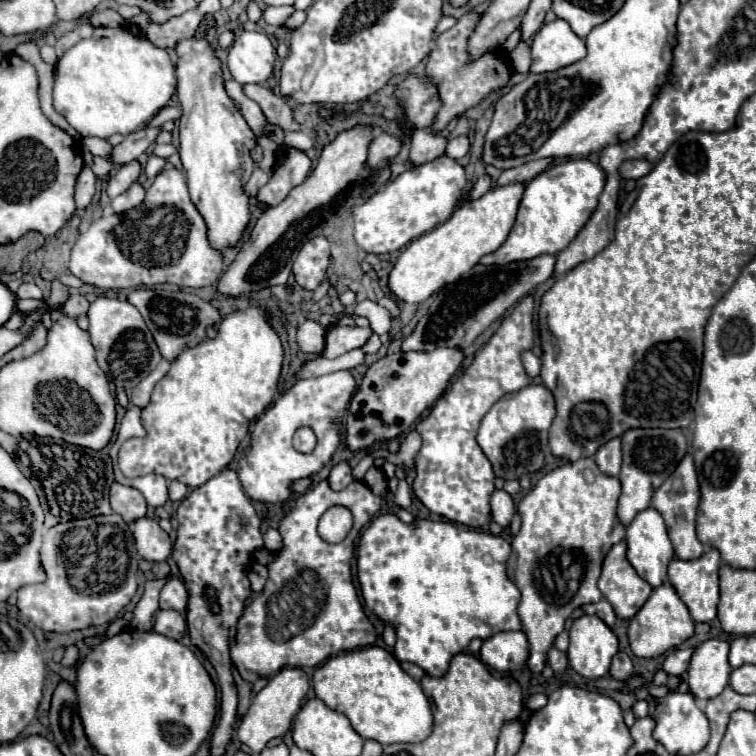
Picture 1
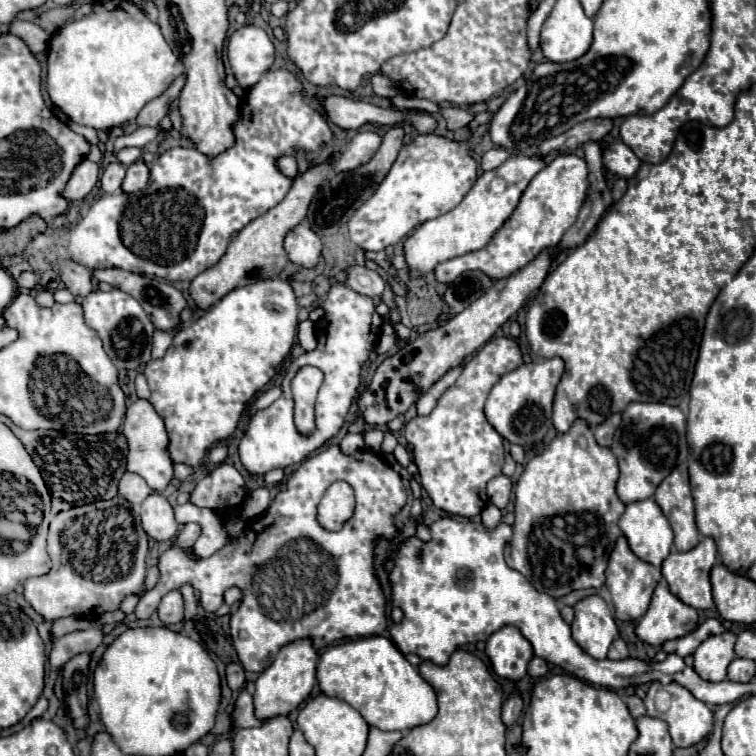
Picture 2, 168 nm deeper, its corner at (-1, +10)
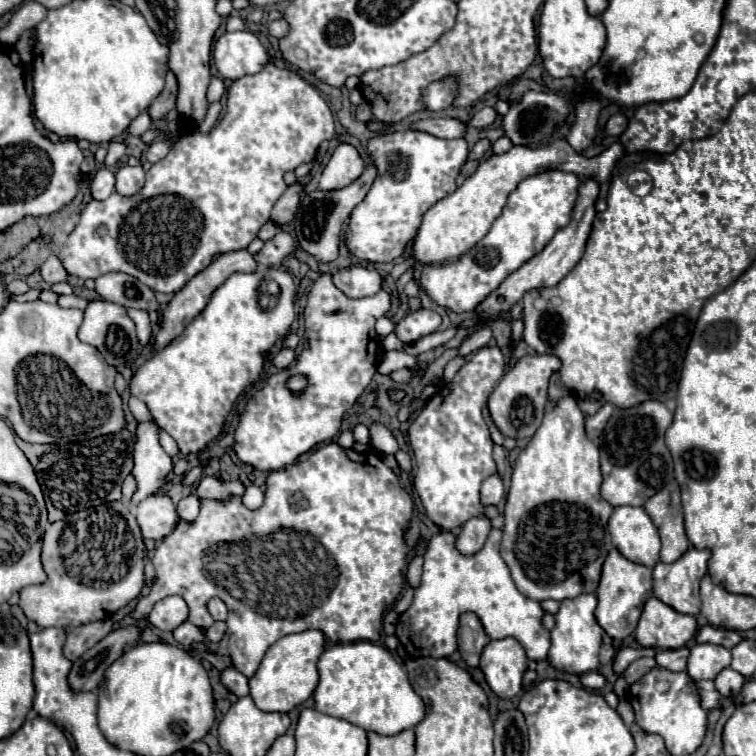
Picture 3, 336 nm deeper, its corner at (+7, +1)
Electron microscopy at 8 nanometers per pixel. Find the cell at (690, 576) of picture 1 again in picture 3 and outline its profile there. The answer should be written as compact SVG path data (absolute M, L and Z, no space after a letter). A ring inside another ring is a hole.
M688 548L680 560L672 564L658 562L654 566L654 596L682 614L696 616L700 612L698 584L706 574L710 550Z

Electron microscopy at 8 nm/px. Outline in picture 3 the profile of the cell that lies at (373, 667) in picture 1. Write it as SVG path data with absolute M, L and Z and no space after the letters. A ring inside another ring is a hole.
M372 642L334 644L324 650L318 662L320 682L314 690L316 710L342 718L366 732L384 736L414 728L426 714L422 698L412 690L404 668L394 660L388 648Z

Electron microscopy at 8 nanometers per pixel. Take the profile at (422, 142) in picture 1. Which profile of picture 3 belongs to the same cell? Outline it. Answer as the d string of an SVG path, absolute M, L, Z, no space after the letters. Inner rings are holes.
M484 106L480 112L476 112L476 114L470 118L468 126L486 128L486 126L490 126L490 124L496 120L496 116L498 116L498 112L496 112L494 108L490 108L490 106Z

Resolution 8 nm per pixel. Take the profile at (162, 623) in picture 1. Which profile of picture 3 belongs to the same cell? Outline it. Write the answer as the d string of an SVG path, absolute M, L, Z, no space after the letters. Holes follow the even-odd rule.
M168 596L164 600L160 600L154 610L150 612L148 620L166 632L176 630L182 622L188 620L188 604L184 602L182 596Z

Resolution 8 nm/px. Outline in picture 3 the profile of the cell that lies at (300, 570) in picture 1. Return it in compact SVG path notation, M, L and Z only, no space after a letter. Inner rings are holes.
M330 442L330 444L324 444L320 448L316 448L314 452L308 454L308 458L304 460L298 460L296 464L290 464L282 470L274 470L270 472L268 480L266 480L266 492L264 492L264 504L258 508L258 510L248 510L244 504L242 504L242 498L240 496L230 496L228 500L212 500L212 498L202 498L200 500L200 512L198 516L192 520L192 522L186 522L186 520L180 520L178 526L174 528L172 534L168 534L162 542L160 542L160 548L156 544L156 550L154 550L154 568L156 568L156 584L152 584L150 588L150 594L140 598L138 600L138 606L136 610L132 612L132 616L136 620L144 620L152 606L166 598L166 596L172 596L172 594L178 594L186 600L188 608L190 608L190 620L196 624L196 626L208 626L208 622L212 622L210 618L210 612L206 608L206 602L212 598L212 596L218 596L230 610L228 618L230 622L228 624L228 630L226 630L226 636L228 636L228 652L230 652L230 658L236 666L236 670L240 670L244 676L254 676L256 668L260 666L260 660L262 656L266 654L266 650L276 642L280 640L282 636L286 634L292 634L292 632L304 632L304 630L322 630L326 640L328 642L356 642L356 640L370 640L370 642L378 642L380 640L380 628L382 628L382 618L384 618L384 612L396 602L396 598L400 596L402 592L402 586L404 586L404 576L402 576L402 570L404 570L404 564L406 564L406 556L408 556L408 544L406 544L406 538L404 538L404 532L408 530L410 526L410 518L412 518L412 506L414 506L414 500L410 498L410 494L400 486L398 482L398 474L394 470L390 470L380 456L376 456L374 452L356 452L356 450L344 450L340 448L336 442ZM282 522L306 522L306 532L300 532L300 530L292 530L292 528L286 528L282 526Z

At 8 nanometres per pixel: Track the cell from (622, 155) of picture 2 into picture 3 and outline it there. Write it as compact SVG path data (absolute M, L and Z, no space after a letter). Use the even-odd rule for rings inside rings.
M554 140L546 146L512 146L506 154L490 154L486 160L480 162L478 170L466 178L462 186L458 186L452 194L438 200L432 208L426 210L422 218L422 226L418 230L418 236L412 244L414 256L422 264L446 264L456 258L460 258L464 252L468 252L476 242L480 242L492 222L500 216L508 194L528 176L540 174L544 170L564 170L572 172L576 176L590 176L598 178L598 182L604 182L610 178L610 172L614 168L614 162L624 154L624 146L620 142L614 142L608 150L604 150L596 158L586 158L578 154L566 140Z

